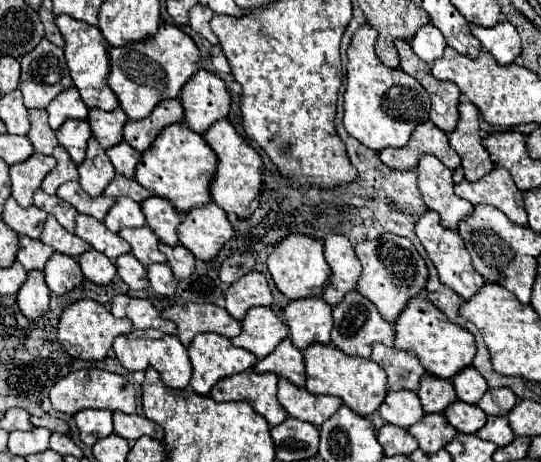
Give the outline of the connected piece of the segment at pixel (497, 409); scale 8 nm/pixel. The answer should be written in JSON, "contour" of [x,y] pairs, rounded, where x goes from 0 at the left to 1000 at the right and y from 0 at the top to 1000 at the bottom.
{"contour":[[[904,842],[896,851],[896,859],[885,868],[885,881],[900,894],[900,898],[937,898],[956,872],[956,859],[945,842]]]}

